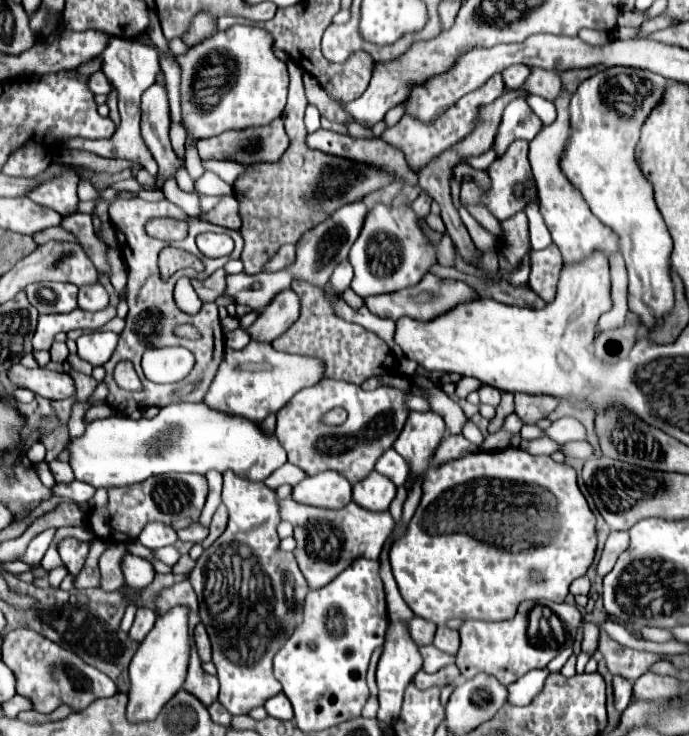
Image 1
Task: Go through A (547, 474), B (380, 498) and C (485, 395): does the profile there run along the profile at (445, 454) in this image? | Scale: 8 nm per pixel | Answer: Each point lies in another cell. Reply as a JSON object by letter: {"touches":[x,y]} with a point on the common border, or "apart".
{"A":{"touches":[454,459]},"B":"apart","C":"apart"}

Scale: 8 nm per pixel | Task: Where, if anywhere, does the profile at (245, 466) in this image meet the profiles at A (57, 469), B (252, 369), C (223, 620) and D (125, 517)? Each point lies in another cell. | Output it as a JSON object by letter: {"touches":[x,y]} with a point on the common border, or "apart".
{"A":{"touches":[72,470]},"B":{"touches":[225,413]},"C":{"touches":[243,477]},"D":{"touches":[157,475]}}

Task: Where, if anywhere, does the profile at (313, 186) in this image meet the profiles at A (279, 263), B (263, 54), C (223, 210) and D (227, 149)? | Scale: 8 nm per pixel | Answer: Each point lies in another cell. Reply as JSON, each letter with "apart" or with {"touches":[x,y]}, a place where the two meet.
{"A":{"touches":[276,253]},"B":{"touches":[287,88]},"C":{"touches":[239,211]},"D":{"touches":[268,162]}}

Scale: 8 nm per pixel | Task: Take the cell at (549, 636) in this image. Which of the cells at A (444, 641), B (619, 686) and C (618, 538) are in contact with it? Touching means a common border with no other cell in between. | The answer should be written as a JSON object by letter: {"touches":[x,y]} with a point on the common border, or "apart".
{"A":{"touches":[459,642]},"B":"apart","C":"apart"}

